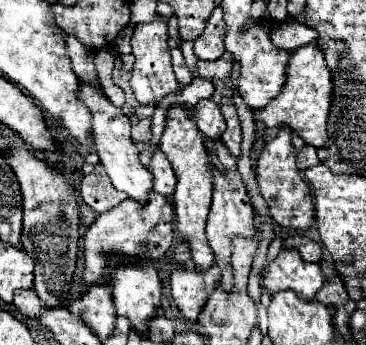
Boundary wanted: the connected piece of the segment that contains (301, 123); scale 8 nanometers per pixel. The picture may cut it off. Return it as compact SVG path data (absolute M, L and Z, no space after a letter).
M311 42L307 46L297 48L297 54L293 54L293 58L289 58L287 82L285 82L283 92L277 98L273 98L263 110L255 112L253 118L263 122L269 128L287 124L307 144L321 148L329 142L327 120L329 120L331 102L333 102L333 74L331 74L331 68L325 64L325 58L323 58L317 42Z

